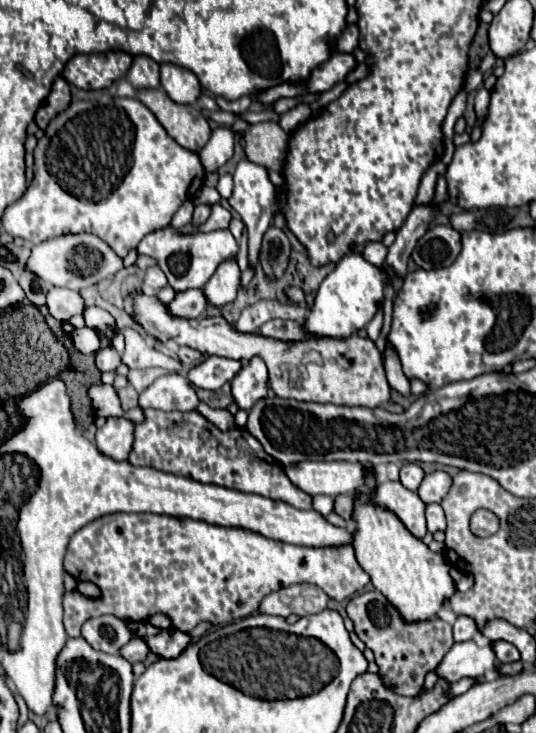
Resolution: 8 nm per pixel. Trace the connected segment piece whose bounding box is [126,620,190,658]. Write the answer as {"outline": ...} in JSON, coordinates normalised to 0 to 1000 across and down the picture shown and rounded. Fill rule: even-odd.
{"outline":[[[235,846],[235,851],[299,898],[328,898],[328,895],[336,895],[336,889],[343,889],[343,884],[354,876],[354,868],[347,862],[328,859],[328,857],[299,859],[299,857],[284,854],[280,849],[243,849],[243,846]]]}

